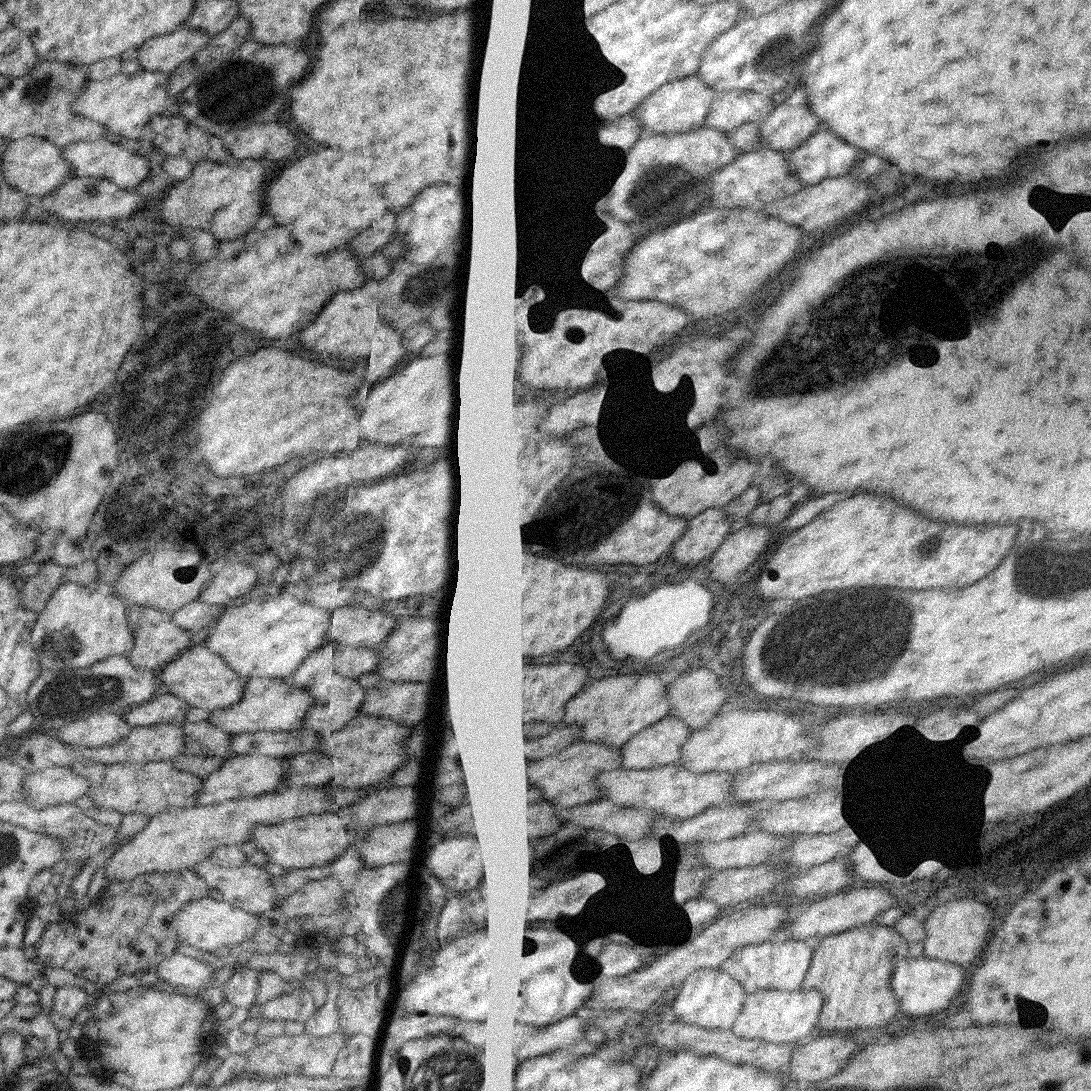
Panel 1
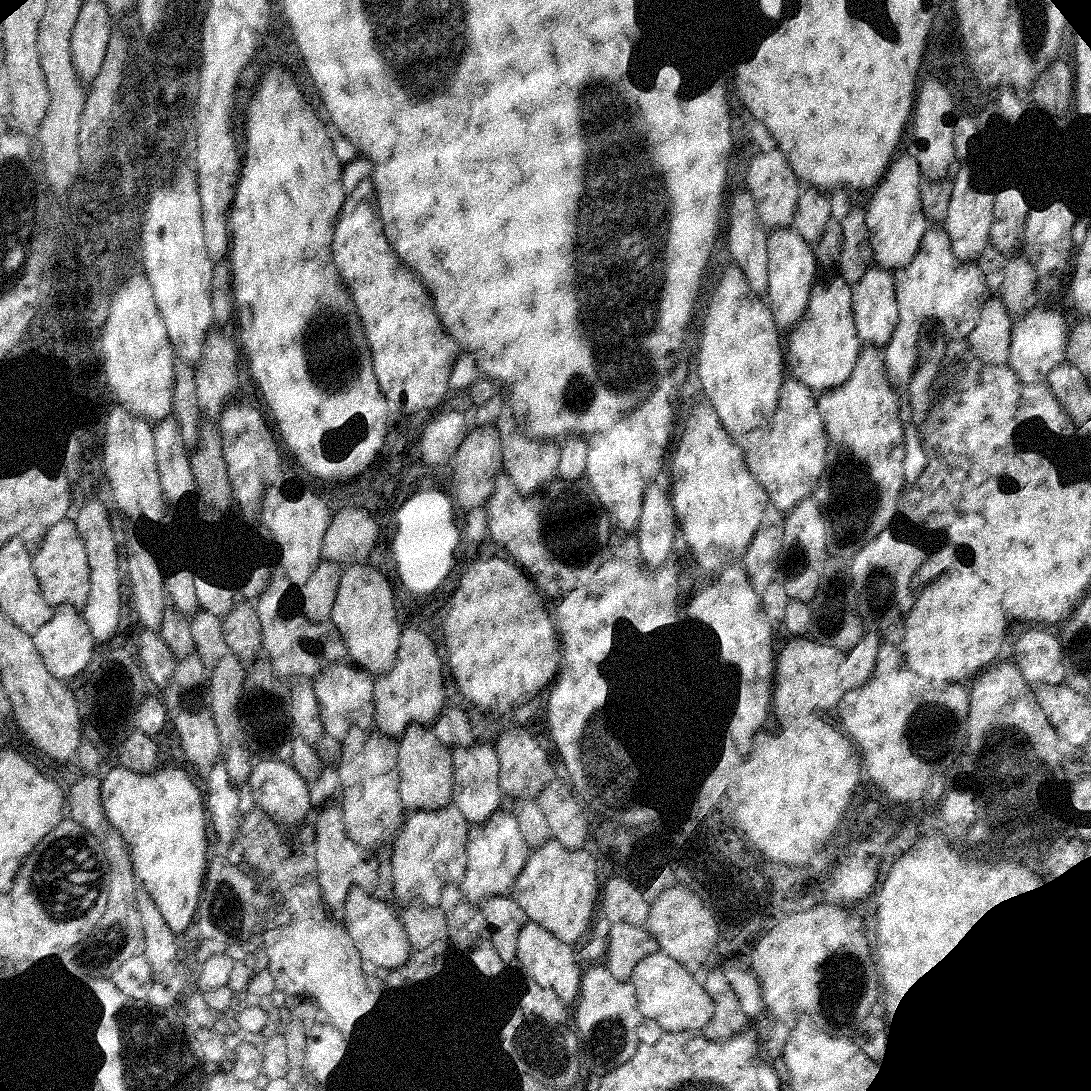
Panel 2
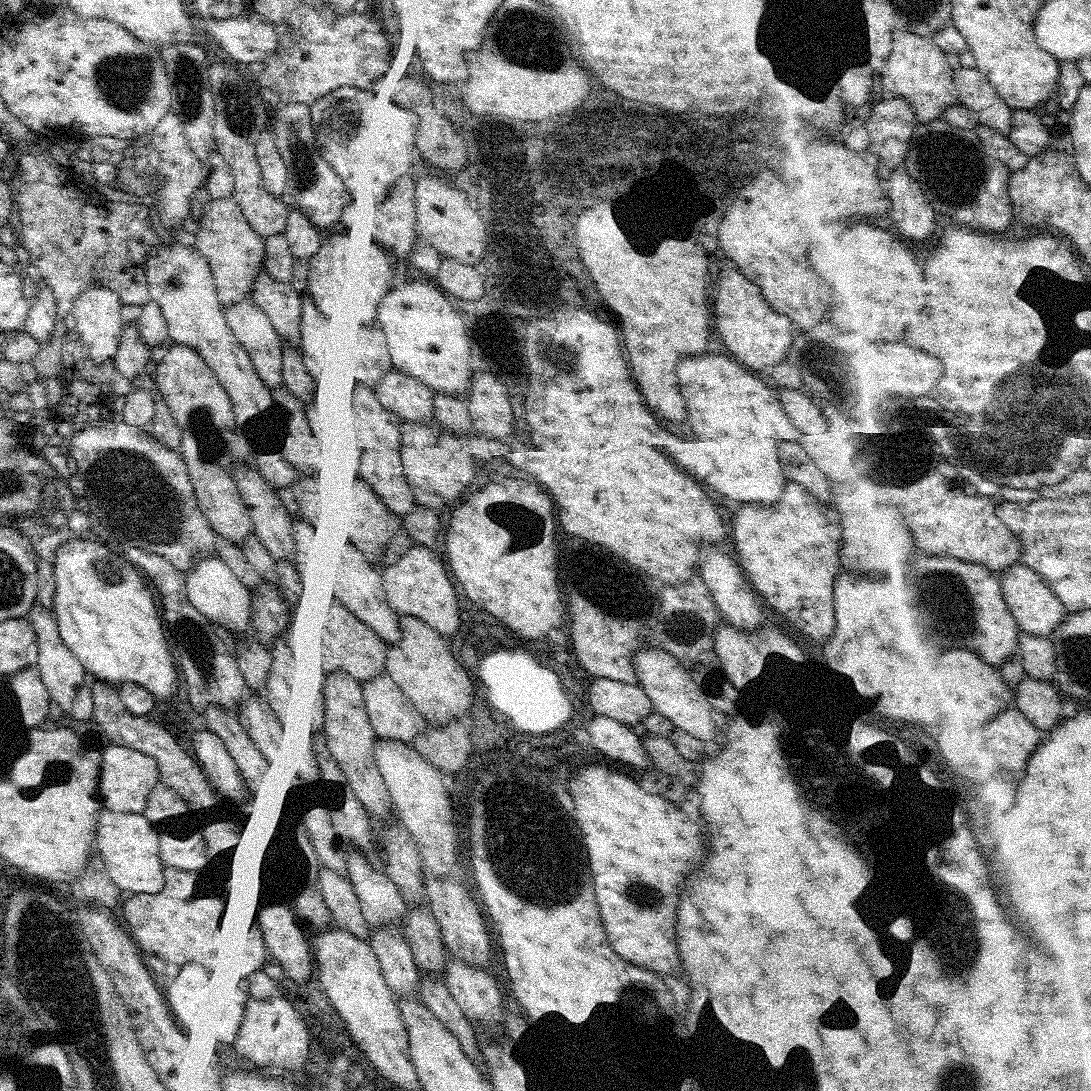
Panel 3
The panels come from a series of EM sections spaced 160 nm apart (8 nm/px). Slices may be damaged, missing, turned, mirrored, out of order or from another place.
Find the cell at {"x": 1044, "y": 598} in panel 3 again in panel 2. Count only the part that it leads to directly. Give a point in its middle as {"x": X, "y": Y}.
{"x": 875, "y": 312}

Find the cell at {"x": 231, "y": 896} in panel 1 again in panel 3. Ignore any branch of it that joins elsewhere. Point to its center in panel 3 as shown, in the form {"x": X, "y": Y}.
{"x": 130, "y": 359}

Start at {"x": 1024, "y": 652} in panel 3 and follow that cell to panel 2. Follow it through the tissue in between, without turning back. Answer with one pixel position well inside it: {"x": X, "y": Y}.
{"x": 856, "y": 256}

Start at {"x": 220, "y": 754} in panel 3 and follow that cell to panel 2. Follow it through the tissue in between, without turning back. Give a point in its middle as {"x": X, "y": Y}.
{"x": 154, "y": 654}

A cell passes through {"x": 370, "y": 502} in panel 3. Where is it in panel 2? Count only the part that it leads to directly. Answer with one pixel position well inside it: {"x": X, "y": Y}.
{"x": 425, "y": 764}

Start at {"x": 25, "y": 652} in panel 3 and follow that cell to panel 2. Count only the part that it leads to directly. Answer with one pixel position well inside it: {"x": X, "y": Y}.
{"x": 7, "y": 806}

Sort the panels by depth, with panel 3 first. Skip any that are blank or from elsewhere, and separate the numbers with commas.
3, 1, 2

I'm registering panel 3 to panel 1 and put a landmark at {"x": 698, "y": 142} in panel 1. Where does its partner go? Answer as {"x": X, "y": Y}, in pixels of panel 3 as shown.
{"x": 985, "y": 609}

